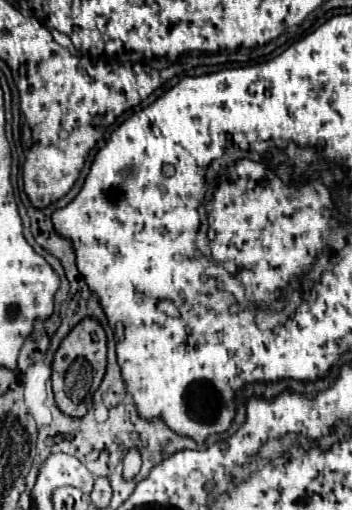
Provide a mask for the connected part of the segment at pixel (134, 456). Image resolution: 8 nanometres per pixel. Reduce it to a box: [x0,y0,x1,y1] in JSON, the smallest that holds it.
[123,449,141,479]

